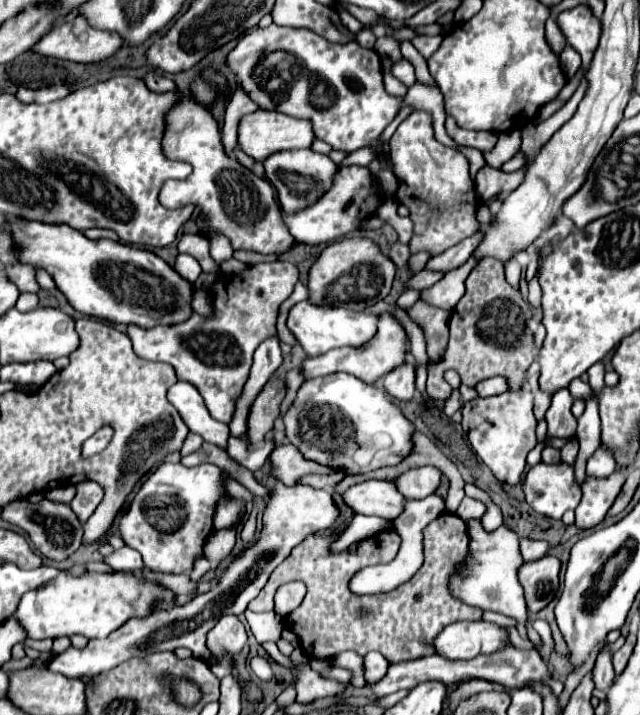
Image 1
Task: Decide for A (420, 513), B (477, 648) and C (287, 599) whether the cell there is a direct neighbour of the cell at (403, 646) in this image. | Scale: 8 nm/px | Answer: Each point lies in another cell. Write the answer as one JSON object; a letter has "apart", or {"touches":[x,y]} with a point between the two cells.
{"A":{"touches":[392,560]},"B":{"touches":[452,623]},"C":{"touches":[284,584]}}

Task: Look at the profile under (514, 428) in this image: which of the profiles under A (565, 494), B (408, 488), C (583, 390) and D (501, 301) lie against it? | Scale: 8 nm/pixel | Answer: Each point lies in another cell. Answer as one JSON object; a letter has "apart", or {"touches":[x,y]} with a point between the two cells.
{"A":{"touches":[524,476]},"B":"apart","C":"apart","D":{"touches":[516,391]}}

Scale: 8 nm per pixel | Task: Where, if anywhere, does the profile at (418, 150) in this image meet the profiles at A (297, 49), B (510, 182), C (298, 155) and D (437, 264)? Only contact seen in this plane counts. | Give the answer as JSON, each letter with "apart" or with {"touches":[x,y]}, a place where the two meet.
{"A":{"touches":[437,139]},"B":{"touches":[475,192]},"C":"apart","D":{"touches":[457,243]}}

